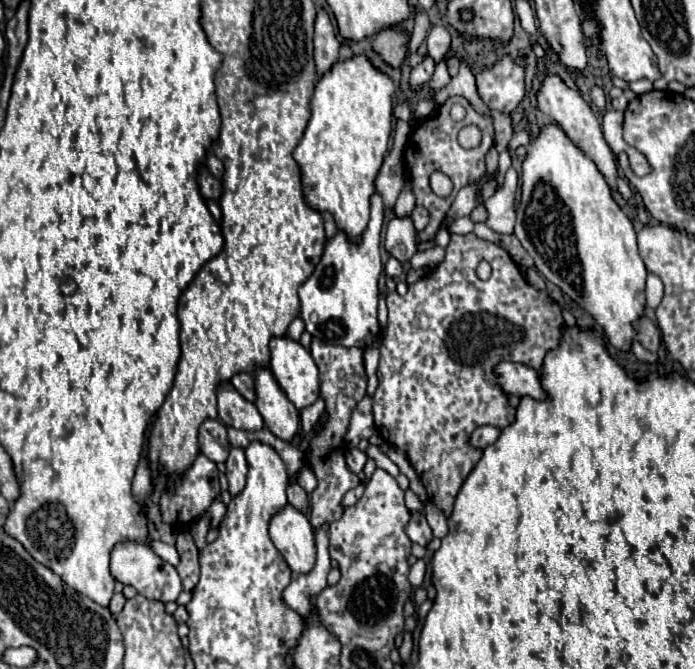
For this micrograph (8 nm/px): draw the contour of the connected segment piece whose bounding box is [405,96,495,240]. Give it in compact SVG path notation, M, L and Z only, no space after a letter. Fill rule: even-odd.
M451 96L445 104L441 104L441 106L437 108L435 116L425 118L425 120L421 120L421 122L417 124L415 132L409 136L409 144L407 144L407 150L405 150L405 172L407 172L407 176L409 176L411 182L413 182L413 192L415 192L417 204L425 206L425 208L431 212L431 220L429 220L427 228L425 228L423 232L419 232L419 238L421 238L421 240L429 240L429 238L433 238L433 236L437 234L441 222L445 220L447 210L451 208L453 196L457 196L459 188L467 186L471 180L479 180L479 178L485 174L485 152L493 146L493 136L495 136L495 130L493 130L491 118L477 114L477 112L473 110L473 106L471 106L463 96ZM455 102L463 104L465 110L467 110L467 116L465 116L461 122L453 122L451 116L449 116L449 110L451 110L451 106L453 106ZM467 124L475 124L475 126L479 126L481 132L483 132L483 142L481 142L481 146L477 146L477 148L473 148L473 150L461 148L459 142L457 142L457 132L459 132L463 126L467 126ZM437 170L443 172L443 174L447 174L447 176L451 178L451 182L453 182L453 192L451 192L447 198L435 196L435 194L431 192L431 188L429 188L429 176L431 176L433 172L437 172Z

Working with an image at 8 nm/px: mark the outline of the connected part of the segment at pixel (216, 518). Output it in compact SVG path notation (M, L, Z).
M215 500L211 506L209 506L209 510L207 510L207 514L211 516L211 526L219 526L221 524L221 520L223 520L223 516L225 516L225 504L221 502L221 500Z

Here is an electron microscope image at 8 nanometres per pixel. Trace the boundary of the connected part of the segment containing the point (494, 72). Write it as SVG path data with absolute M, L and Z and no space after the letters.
M503 56L493 68L477 74L477 88L491 108L511 114L525 94L523 68L509 56Z

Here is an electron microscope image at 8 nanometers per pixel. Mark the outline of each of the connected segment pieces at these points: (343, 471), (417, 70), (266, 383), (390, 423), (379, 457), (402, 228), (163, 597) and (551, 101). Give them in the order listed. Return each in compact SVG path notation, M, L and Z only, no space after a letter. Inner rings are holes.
M311 340L311 356L315 358L319 366L319 380L321 380L321 398L325 400L325 422L315 422L313 430L315 436L309 440L307 448L307 466L313 470L317 478L317 488L311 494L311 526L313 530L321 528L323 524L329 524L333 520L339 520L343 516L341 500L347 490L355 488L359 484L359 478L349 472L345 464L345 434L349 426L349 418L353 408L363 400L365 388L367 388L367 372L365 372L365 348L337 348L333 344L321 344L321 340Z
M425 56L425 60L423 60L419 66L415 66L415 68L411 70L411 78L409 78L411 90L413 90L413 92L421 92L421 90L423 90L423 86L431 80L433 70L435 70L433 60L431 60L429 56Z
M257 368L257 372L253 372L253 380L257 384L255 406L267 428L275 436L291 442L299 430L299 410L285 396L285 392L281 392L281 386L269 368Z
M473 232L465 236L451 234L445 258L437 270L423 276L419 282L409 284L405 296L391 292L385 300L389 322L377 368L379 386L373 396L375 428L385 442L407 454L429 494L429 500L443 510L445 516L451 516L453 502L463 480L481 458L481 450L469 446L471 432L483 424L505 428L515 418L515 410L509 408L507 396L495 380L493 366L507 358L539 370L545 352L555 348L561 340L559 328L563 326L563 316L547 292L539 292L525 282L519 266L507 250L499 244L477 238ZM481 260L487 260L493 268L491 278L485 282L475 274Z
M369 448L369 450L367 450L367 456L369 456L369 458L373 458L373 460L377 462L377 466L379 466L379 468L383 468L383 470L387 470L391 476L397 477L397 474L399 474L399 468L397 468L397 466L389 460L389 456L387 456L387 454L383 454L381 450L377 452L375 448Z
M393 216L389 220L385 232L385 250L401 264L411 260L411 256L417 252L417 230L413 226L411 216L405 218Z
M127 540L127 542L121 542L113 548L111 552L111 574L123 582L123 584L129 584L133 586L141 596L145 598L151 598L151 600L161 600L161 602L173 602L177 600L177 596L181 594L181 578L177 574L177 570L167 564L165 560L161 560L153 550L151 546L147 544L141 544L141 542L133 542L133 540Z
M543 72L543 80L541 80L541 88L537 92L537 108L547 114L549 118L553 118L565 132L567 136L579 144L579 148L597 164L597 168L601 170L601 174L605 176L605 180L609 182L609 186L613 188L613 196L617 200L619 206L625 206L625 200L621 198L621 194L615 190L615 180L617 180L617 164L613 160L613 154L607 146L607 142L603 140L603 134L601 134L601 124L597 122L597 116L591 112L589 104L583 100L583 96L569 88L557 74L549 74L549 72Z

